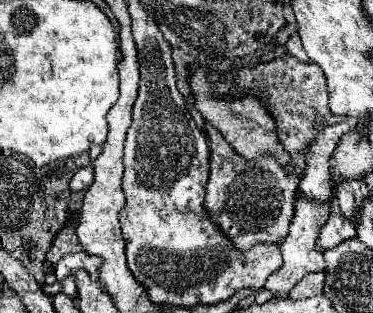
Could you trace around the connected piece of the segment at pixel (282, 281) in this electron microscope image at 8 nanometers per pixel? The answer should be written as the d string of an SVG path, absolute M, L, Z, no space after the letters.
M298 192L296 196L296 204L294 204L294 216L290 220L290 232L284 238L284 242L278 244L280 252L282 252L282 268L278 268L278 272L272 272L272 276L266 282L266 290L270 292L290 292L296 282L300 282L306 274L312 272L326 272L326 260L324 260L324 250L318 250L316 240L320 238L320 230L326 224L326 220L330 218L330 210L332 210L332 202L316 202L306 198L302 192Z

